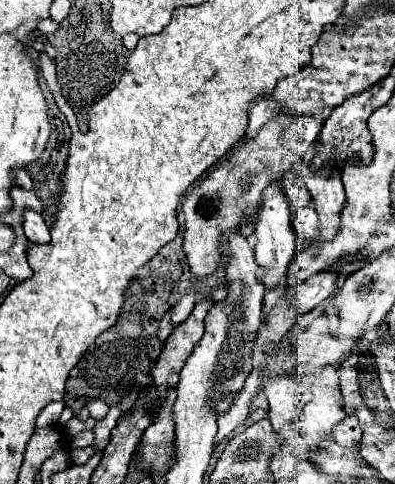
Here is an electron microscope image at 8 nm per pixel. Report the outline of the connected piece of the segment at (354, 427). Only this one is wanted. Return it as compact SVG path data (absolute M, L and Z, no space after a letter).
M355 416L346 417L335 426L333 436L335 436L335 440L341 442L341 446L349 446L351 450L359 450L362 431L358 419Z

